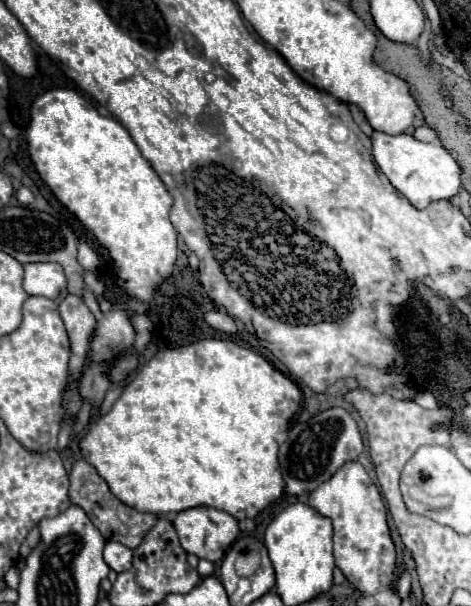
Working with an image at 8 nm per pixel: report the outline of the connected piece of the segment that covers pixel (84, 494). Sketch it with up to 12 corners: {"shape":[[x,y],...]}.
{"shape":[[79,458],[69,474],[71,504],[81,506],[105,540],[133,550],[155,526],[111,494]]}

